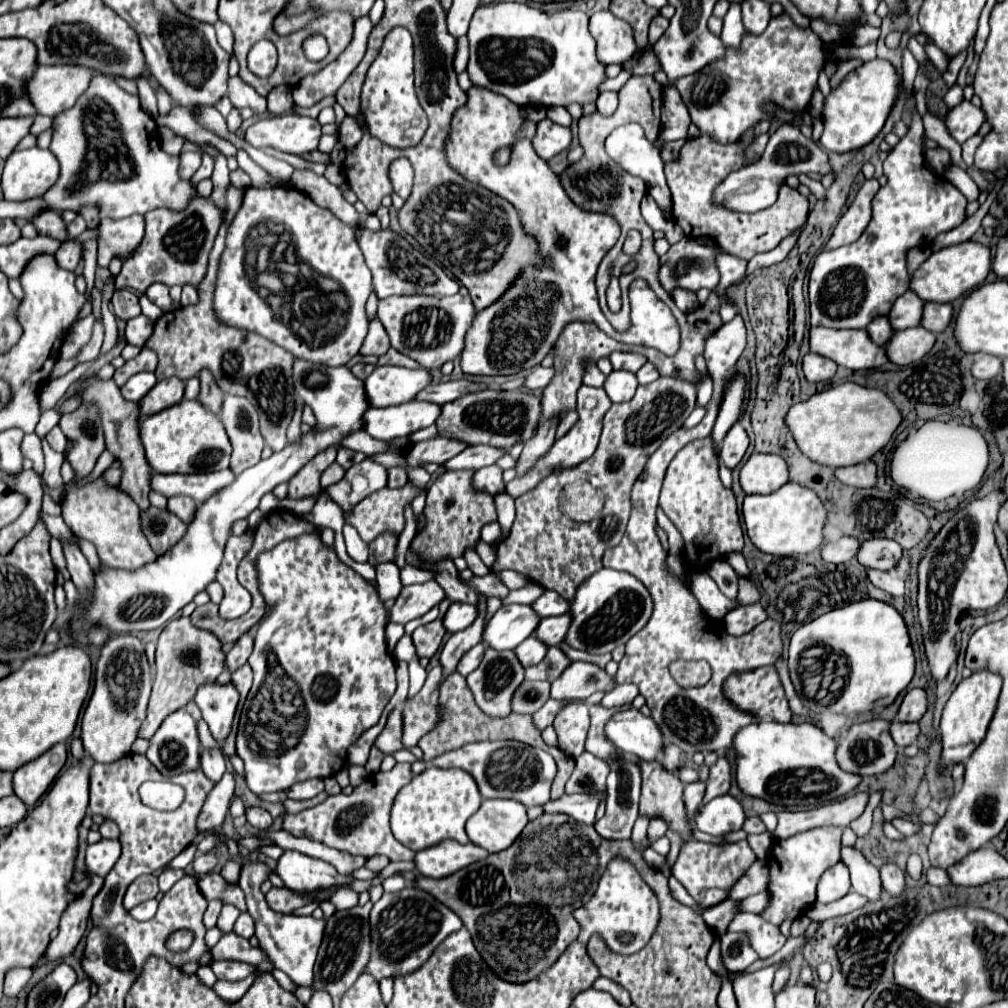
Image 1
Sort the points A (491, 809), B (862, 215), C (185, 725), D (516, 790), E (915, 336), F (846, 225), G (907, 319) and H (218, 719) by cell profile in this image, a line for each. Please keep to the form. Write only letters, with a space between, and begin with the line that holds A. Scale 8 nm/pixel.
A
B F
C
D
E
G
H

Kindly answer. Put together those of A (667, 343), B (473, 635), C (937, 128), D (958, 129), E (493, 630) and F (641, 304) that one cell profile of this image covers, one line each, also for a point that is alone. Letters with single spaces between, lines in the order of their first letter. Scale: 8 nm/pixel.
A F
B
C
D
E

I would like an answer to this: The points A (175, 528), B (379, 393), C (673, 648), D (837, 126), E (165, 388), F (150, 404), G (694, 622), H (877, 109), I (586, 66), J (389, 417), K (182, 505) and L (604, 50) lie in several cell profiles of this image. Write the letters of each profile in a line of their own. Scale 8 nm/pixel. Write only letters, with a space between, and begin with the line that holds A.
A
B
C G
D H
E F
I
J
K
L

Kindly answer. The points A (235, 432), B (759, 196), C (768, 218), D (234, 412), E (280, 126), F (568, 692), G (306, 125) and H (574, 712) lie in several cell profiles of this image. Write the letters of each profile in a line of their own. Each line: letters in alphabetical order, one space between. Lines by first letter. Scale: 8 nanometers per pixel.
A D
B
C
E G
F
H

